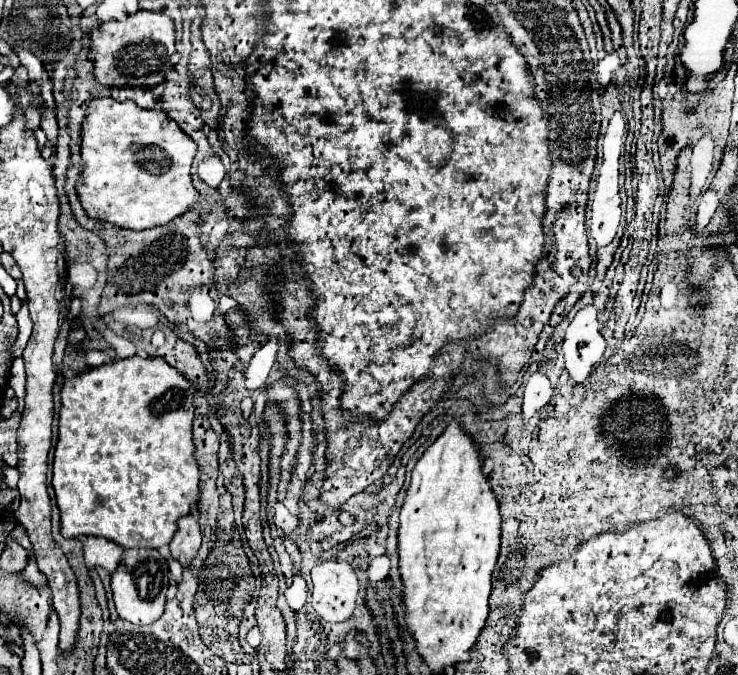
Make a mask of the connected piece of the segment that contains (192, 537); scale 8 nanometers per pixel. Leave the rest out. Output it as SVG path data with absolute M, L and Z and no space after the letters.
M196 514L182 516L178 520L178 530L170 542L170 554L182 566L188 566L194 560L194 556L200 548L200 542L202 542L202 532L200 532L200 524L198 524Z

